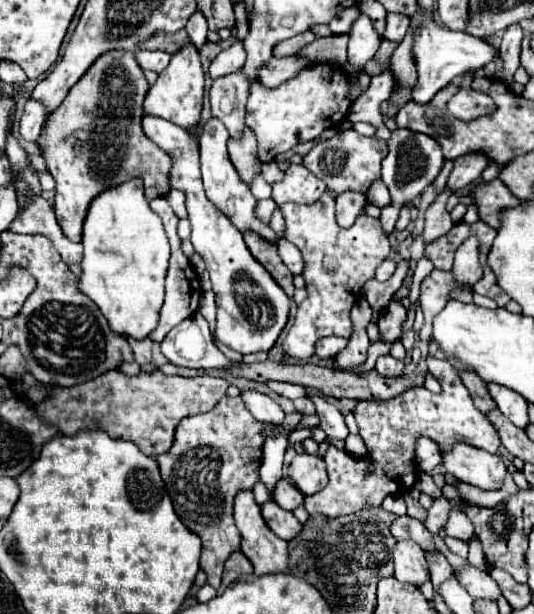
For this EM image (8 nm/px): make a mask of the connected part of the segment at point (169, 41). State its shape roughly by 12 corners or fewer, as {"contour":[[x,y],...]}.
{"contour":[[186,31],[160,35],[142,43],[140,49],[174,55],[190,43]]}

